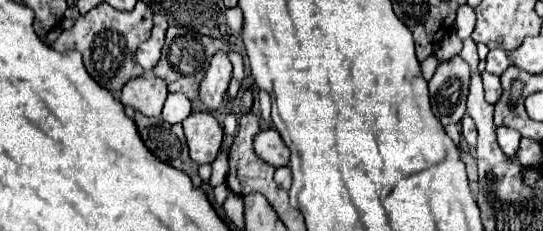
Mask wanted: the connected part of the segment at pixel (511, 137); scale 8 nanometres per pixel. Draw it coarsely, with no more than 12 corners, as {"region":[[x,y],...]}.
{"region":[[497,128],[497,142],[507,156],[515,156],[521,134]]}

